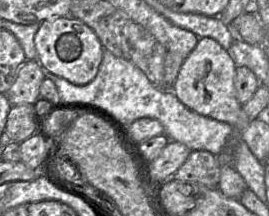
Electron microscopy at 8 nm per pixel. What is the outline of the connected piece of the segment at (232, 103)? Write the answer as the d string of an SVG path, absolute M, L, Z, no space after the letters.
M200 37L197 46L184 60L173 86L177 98L190 110L235 126L242 111L235 89L237 65L215 39Z

